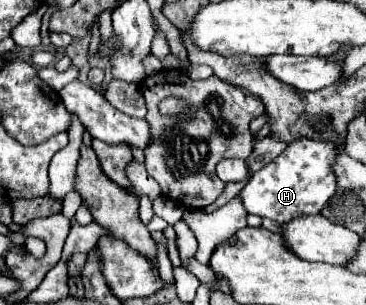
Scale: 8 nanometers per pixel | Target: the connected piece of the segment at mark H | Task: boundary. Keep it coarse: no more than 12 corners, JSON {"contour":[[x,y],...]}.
{"contour":[[294,140],[240,192],[286,224],[336,192],[338,146]]}

